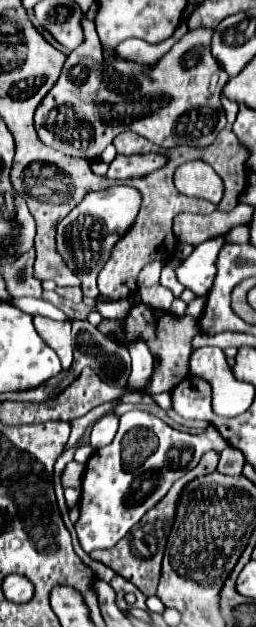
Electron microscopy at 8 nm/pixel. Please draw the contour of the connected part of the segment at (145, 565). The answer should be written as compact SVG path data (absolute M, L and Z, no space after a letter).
M207 452L207 454L201 458L201 462L199 462L187 476L179 478L177 484L165 494L165 498L161 498L161 502L157 502L157 504L131 528L131 532L125 536L125 540L121 540L117 546L113 546L113 548L109 548L109 550L93 550L89 556L91 556L93 560L103 562L105 566L113 568L119 576L129 578L129 582L133 582L145 596L153 596L155 590L157 590L159 576L161 576L163 550L165 550L165 544L167 544L169 530L171 530L171 526L173 526L173 508L175 508L175 502L177 502L177 494L179 494L181 486L183 486L185 482L189 482L189 478L215 472L215 468L217 468L217 458L219 458L217 452Z

